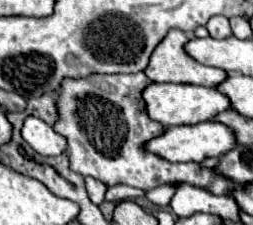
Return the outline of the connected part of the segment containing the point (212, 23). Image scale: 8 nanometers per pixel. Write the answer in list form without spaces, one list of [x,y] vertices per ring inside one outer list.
[[[211,17],[207,21],[207,29],[209,29],[209,35],[213,39],[225,39],[231,35],[231,27],[229,27],[227,17]]]

